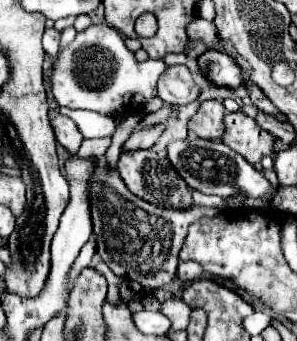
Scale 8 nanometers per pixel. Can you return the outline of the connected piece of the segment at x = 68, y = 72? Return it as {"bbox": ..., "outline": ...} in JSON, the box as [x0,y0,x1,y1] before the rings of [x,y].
{"bbox":[52,24,166,116],"outline":[[[92,24],[84,32],[78,32],[74,42],[66,50],[62,50],[62,54],[54,60],[52,94],[58,104],[82,104],[82,108],[94,110],[98,114],[122,116],[122,114],[128,114],[128,110],[130,110],[130,108],[122,108],[122,106],[140,106],[144,100],[156,96],[156,82],[164,70],[166,70],[166,64],[162,60],[136,62],[134,54],[124,46],[122,34],[118,30],[114,30],[112,26]]]}

